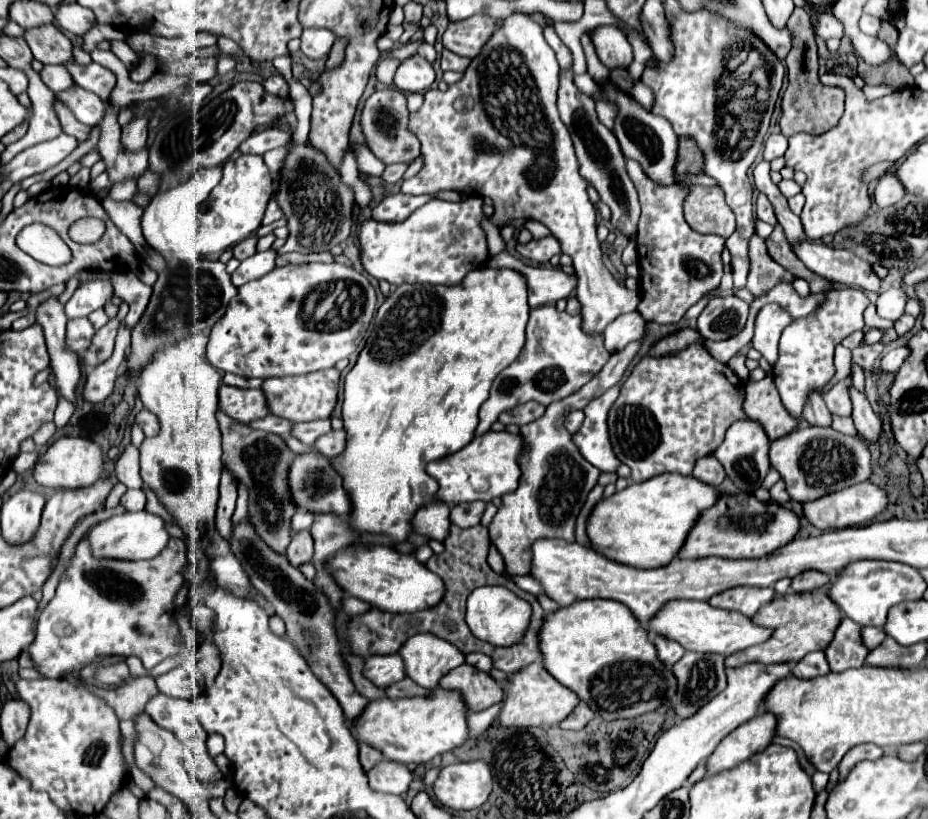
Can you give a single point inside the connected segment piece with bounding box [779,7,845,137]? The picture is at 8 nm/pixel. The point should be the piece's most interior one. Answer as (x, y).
(808, 106)

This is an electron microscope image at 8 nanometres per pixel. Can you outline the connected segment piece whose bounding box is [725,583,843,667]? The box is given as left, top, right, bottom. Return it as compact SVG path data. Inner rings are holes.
M831 583L823 585L819 591L809 593L787 593L785 597L775 597L773 603L759 609L755 617L751 617L761 627L773 627L775 633L761 645L749 647L747 651L739 651L725 659L727 667L739 667L751 661L761 663L783 663L783 661L799 661L811 651L825 651L827 643L831 643L831 635L835 633L835 627L839 627L843 613L839 611L839 605L827 595L831 589Z

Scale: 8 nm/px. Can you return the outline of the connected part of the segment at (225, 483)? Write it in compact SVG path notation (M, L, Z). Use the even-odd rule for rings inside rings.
M223 469L223 477L221 477L221 497L217 503L217 513L215 513L215 525L219 529L219 533L225 539L231 539L231 531L233 531L233 523L231 523L231 515L235 509L235 499L237 499L237 483L235 479Z

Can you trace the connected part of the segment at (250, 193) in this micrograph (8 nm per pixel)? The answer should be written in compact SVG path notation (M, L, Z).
M235 155L223 167L221 183L211 191L211 211L199 215L199 229L195 231L195 249L201 255L223 253L235 243L259 229L267 203L271 199L273 181L261 155Z

